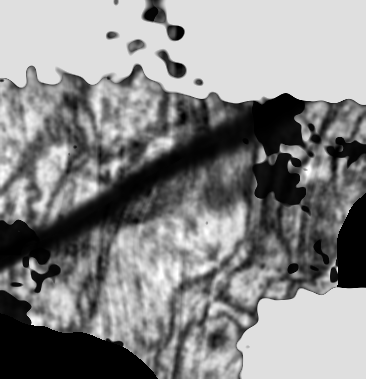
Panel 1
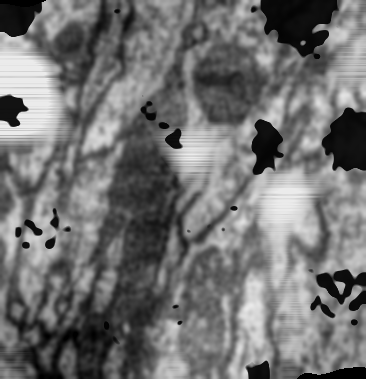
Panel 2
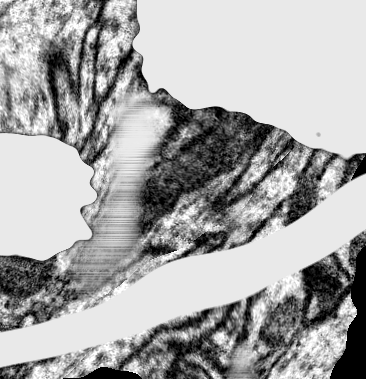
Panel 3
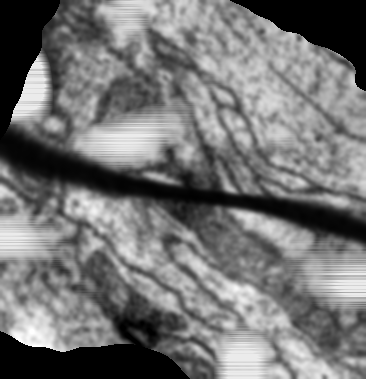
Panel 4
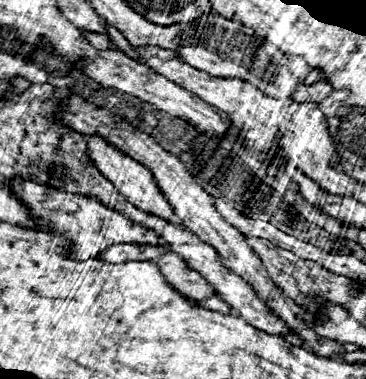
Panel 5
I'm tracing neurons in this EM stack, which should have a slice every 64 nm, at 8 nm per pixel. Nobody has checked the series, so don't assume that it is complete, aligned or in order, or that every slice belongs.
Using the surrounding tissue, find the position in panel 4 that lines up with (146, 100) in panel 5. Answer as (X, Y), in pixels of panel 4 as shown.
(233, 272)

